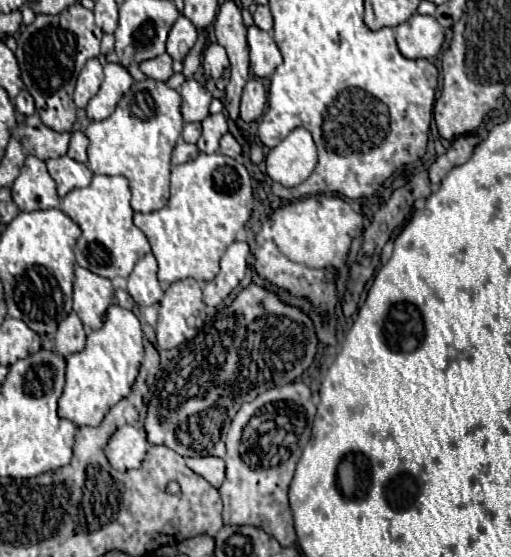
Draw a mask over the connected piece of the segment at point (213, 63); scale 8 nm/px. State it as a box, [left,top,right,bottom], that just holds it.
[202,42,228,80]

